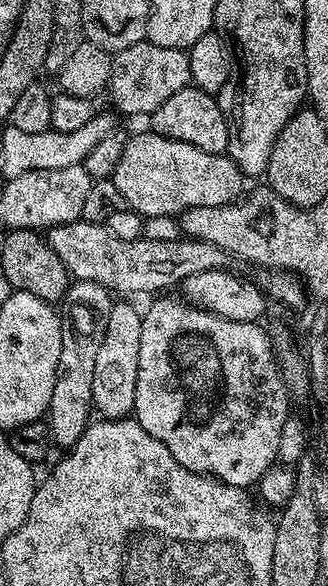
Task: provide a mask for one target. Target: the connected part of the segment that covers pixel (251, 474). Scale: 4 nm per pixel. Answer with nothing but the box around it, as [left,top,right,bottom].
[133,298,279,488]

